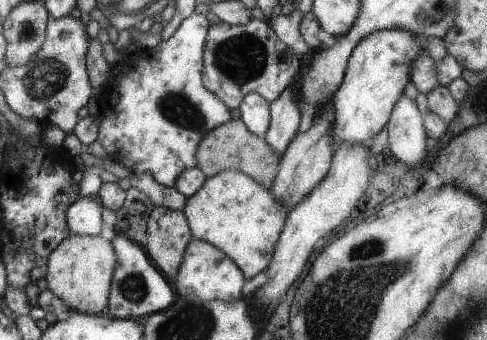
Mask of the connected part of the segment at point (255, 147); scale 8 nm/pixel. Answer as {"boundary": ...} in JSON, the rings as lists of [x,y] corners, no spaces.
{"boundary":[[[241,118],[215,127],[200,143],[197,151],[198,167],[207,177],[224,170],[238,170],[252,176],[252,179],[271,188],[279,173],[280,157],[277,151],[263,137],[257,136]]]}

